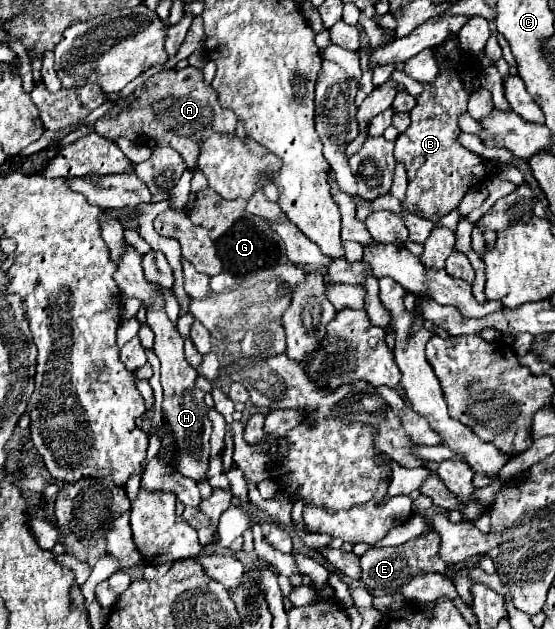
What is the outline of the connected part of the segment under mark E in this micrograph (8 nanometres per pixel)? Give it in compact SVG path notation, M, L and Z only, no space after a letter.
M429 530L429 532L425 532L425 536L419 536L417 540L409 540L401 546L371 548L361 556L361 570L363 570L361 582L369 590L401 592L401 586L405 586L409 580L413 580L415 576L419 576L423 572L441 572L441 574L445 574L447 564L441 560L437 546L439 546L439 534L435 530Z

